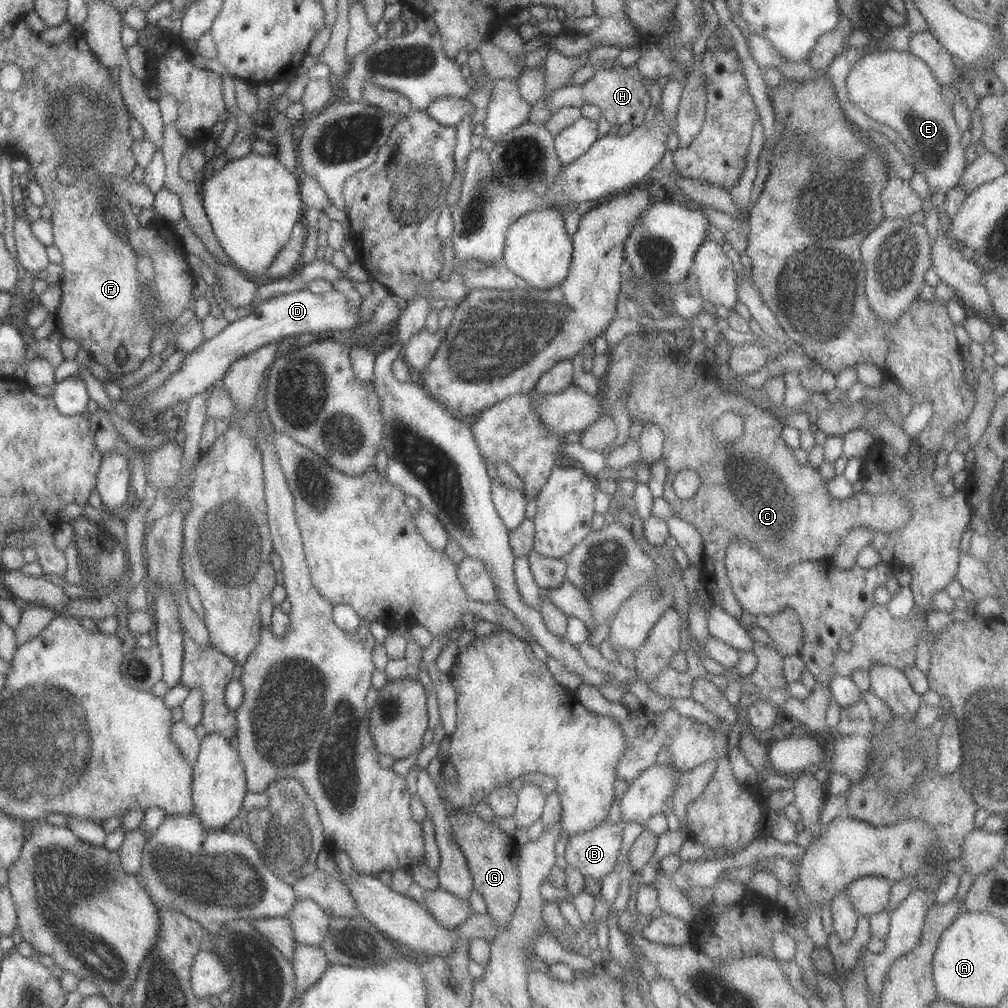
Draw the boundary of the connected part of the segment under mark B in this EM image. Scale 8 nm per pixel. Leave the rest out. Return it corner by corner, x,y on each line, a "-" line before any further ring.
601,821
593,829
571,835
565,844
566,865
576,868
584,878
593,878
597,884
615,866
622,825
620,822

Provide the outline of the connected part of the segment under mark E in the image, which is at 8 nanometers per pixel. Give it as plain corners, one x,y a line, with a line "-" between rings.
887,50
863,56
855,62
845,78
847,98
852,106
879,125
893,129
903,142
909,144
913,153
909,156
908,164
915,172
921,172
925,177
928,189
947,192
958,184
959,176
965,168
965,150
961,147
961,133
952,116
950,106
942,95
942,86
935,80
931,69
922,60
907,51
895,52

